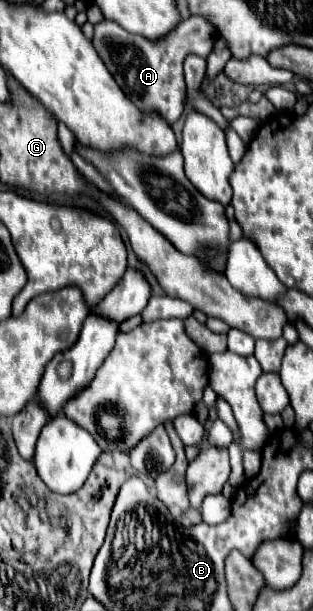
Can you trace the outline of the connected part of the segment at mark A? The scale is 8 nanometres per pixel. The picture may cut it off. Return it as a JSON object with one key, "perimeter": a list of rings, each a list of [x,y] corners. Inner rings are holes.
{"perimeter":[[[191,16],[183,20],[169,38],[163,40],[147,40],[137,34],[129,34],[119,24],[111,20],[103,20],[95,26],[93,46],[101,60],[105,62],[107,70],[113,74],[119,88],[129,96],[129,100],[143,112],[143,114],[159,114],[167,122],[177,122],[185,110],[187,88],[183,80],[183,60],[189,54],[197,52],[211,52],[217,34],[213,24],[207,18]]]}

